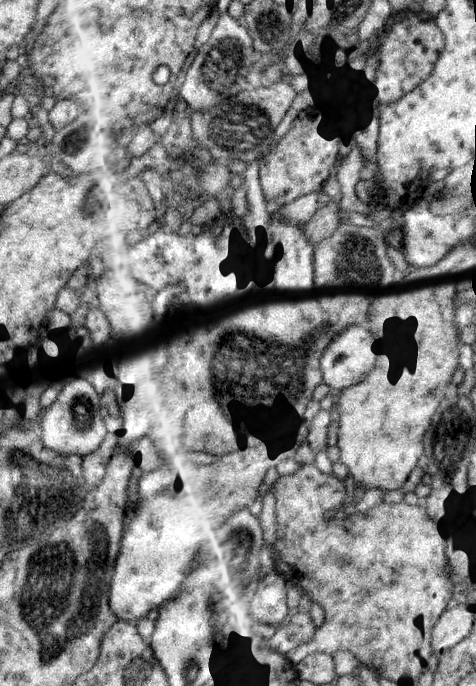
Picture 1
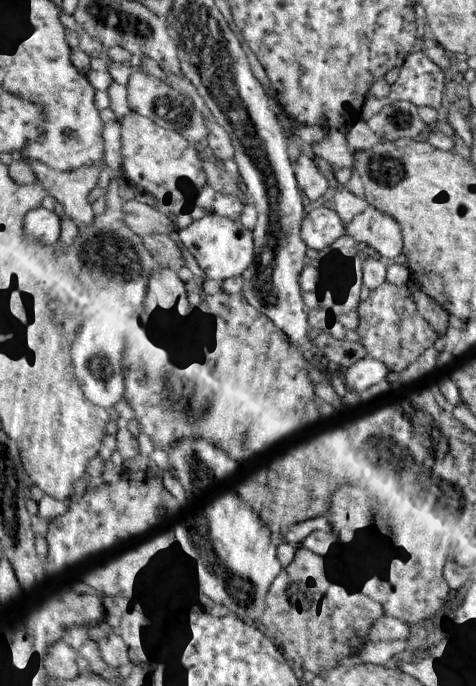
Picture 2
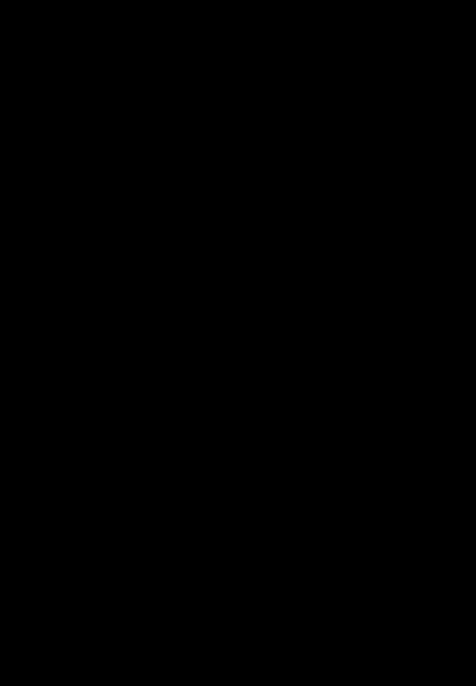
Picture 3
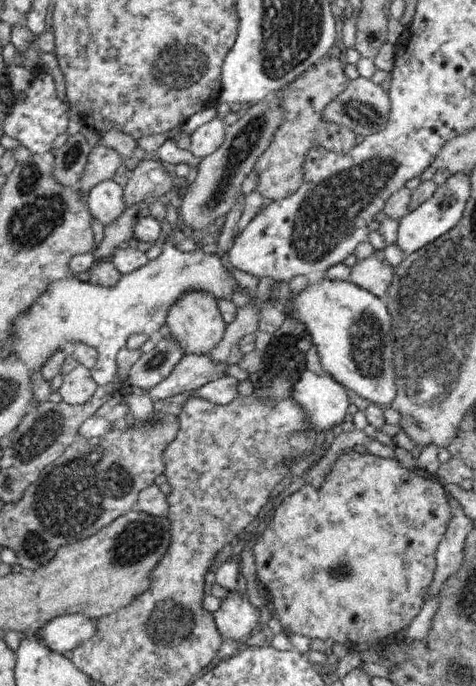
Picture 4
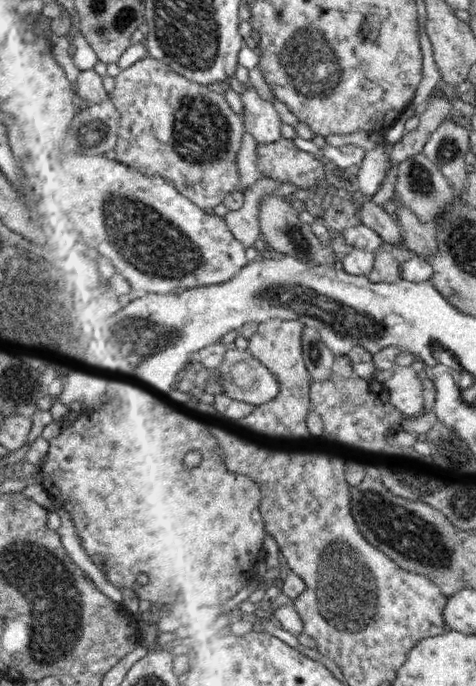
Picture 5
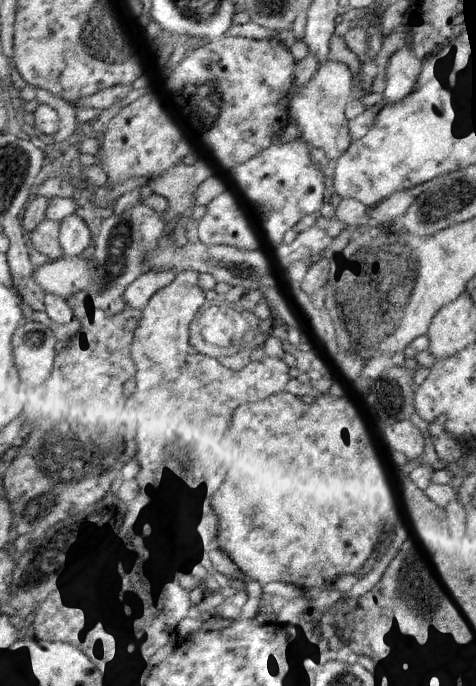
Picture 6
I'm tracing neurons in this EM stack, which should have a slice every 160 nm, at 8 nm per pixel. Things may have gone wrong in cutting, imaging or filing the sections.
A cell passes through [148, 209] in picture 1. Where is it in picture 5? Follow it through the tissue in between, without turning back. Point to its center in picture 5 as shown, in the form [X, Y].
[261, 118]

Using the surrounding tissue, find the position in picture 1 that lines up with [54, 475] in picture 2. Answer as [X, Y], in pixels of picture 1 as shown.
[391, 452]

